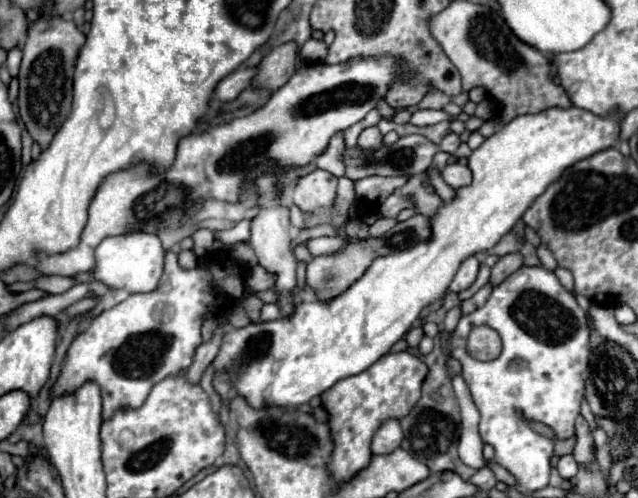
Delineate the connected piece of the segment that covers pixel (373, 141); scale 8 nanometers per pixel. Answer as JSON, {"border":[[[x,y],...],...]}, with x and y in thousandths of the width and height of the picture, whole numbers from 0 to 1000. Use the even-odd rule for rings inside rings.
{"border":[[[577,255],[561,275],[561,295],[567,303],[589,303],[596,291],[599,291],[599,271],[596,271],[592,255]]]}

